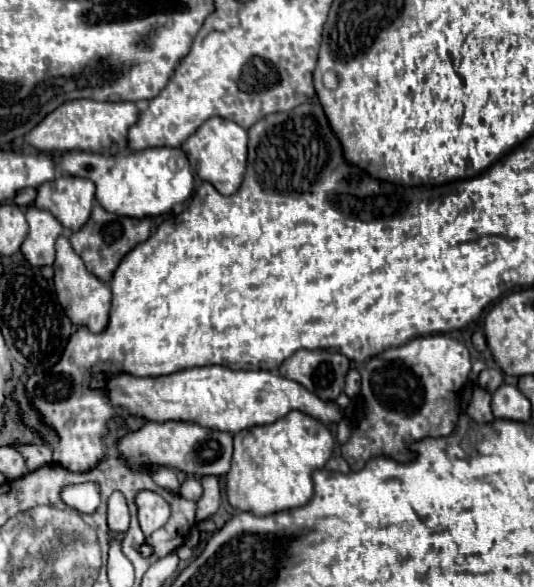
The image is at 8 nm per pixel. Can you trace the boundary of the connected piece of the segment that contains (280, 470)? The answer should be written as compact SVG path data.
M291 411L271 425L243 429L235 435L231 471L225 477L229 505L253 515L273 515L305 505L313 495L311 473L327 463L333 443L329 429L301 411Z

